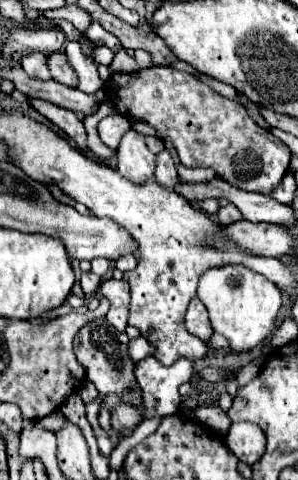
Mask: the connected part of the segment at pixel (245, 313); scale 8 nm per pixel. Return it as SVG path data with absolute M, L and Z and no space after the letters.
M223 266L207 270L197 288L197 296L209 310L211 328L229 340L229 348L235 354L243 354L265 342L277 328L281 312L281 292L273 282L267 282L261 274L247 270L245 266Z

